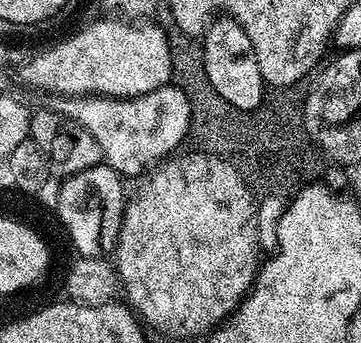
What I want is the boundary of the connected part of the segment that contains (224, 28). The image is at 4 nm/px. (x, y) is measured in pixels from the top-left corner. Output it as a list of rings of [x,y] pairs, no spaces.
[[[227,16],[217,17],[202,35],[202,53],[206,76],[214,92],[218,92],[226,104],[239,110],[259,109],[266,98],[264,77],[262,72],[258,72],[258,60],[252,51],[250,36],[242,32],[236,21]]]

